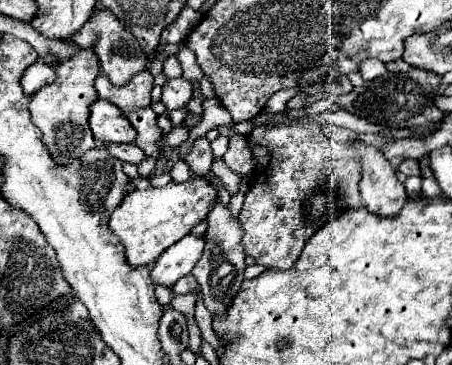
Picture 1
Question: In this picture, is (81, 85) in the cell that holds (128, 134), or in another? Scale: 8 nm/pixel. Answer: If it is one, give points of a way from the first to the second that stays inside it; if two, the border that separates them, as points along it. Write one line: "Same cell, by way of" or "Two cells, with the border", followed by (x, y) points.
Two cells, with the border (98, 143), (90, 129), (88, 119), (90, 116), (90, 105), (99, 98)

